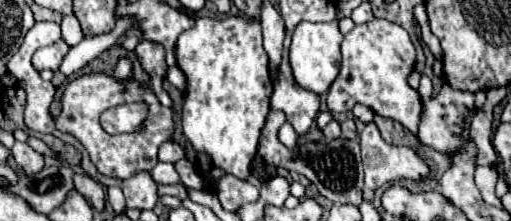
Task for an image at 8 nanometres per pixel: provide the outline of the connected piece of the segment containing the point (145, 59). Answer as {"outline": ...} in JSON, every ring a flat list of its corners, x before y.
{"outline":[[142,42,134,49,134,56,142,70,150,76,150,86,159,102,165,107,171,107,172,100,162,86,168,68,164,62,164,48,154,42]]}

